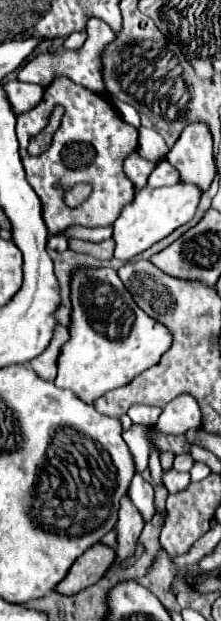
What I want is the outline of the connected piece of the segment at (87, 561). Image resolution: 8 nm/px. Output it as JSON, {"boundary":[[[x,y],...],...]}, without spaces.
{"boundary":[[[103,544],[91,546],[91,550],[87,550],[85,554],[81,554],[73,562],[71,570],[57,584],[55,592],[65,594],[65,596],[73,596],[73,594],[85,590],[87,586],[99,582],[103,578],[103,574],[109,570],[113,556],[115,556],[113,548],[109,548],[109,546],[103,546]]]}

